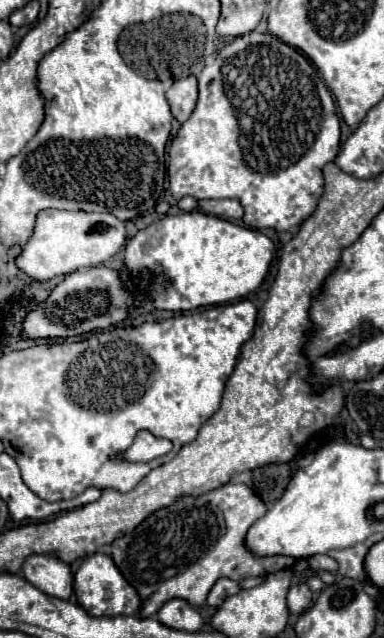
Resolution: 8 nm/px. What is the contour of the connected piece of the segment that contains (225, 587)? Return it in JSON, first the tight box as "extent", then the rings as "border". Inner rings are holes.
{"extent":[208,579,240,607],"border":[[[220,579],[214,583],[214,587],[208,593],[208,605],[210,607],[220,607],[222,601],[230,595],[236,595],[240,591],[236,581],[228,581],[228,579]]]}

